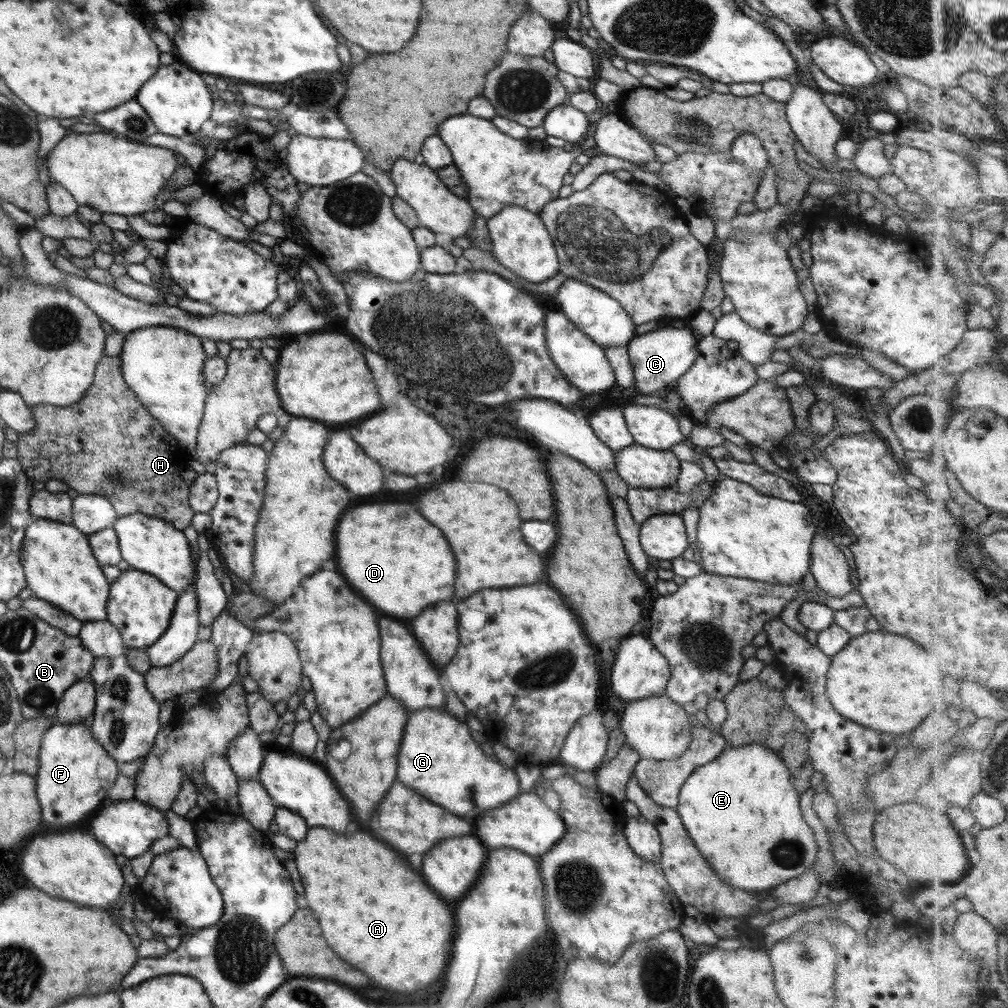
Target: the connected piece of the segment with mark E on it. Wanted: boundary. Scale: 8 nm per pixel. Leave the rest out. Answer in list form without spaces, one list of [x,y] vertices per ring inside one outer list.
[[[758,744],[726,746],[717,758],[698,766],[680,786],[675,808],[683,828],[710,867],[728,885],[747,891],[772,889],[799,876],[813,864],[817,844],[813,830],[805,823],[799,809],[800,794],[795,792],[790,772],[772,750]]]

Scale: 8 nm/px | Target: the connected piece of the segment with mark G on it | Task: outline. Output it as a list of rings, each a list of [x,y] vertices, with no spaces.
[[[425,707],[408,713],[402,741],[399,745],[396,767],[397,781],[413,788],[419,796],[427,798],[429,802],[443,806],[447,812],[455,814],[455,816],[469,814],[475,806],[481,810],[495,808],[495,806],[503,804],[505,798],[509,798],[513,794],[517,796],[521,792],[514,769],[501,765],[495,756],[485,755],[480,746],[471,739],[466,723],[441,709]]]

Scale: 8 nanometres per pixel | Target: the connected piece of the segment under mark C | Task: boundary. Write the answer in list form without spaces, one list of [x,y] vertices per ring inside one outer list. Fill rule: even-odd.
[[[688,326],[683,328],[664,327],[631,337],[626,342],[628,359],[632,370],[632,386],[645,398],[654,398],[656,394],[667,390],[667,384],[673,384],[691,366],[696,355],[696,340]]]

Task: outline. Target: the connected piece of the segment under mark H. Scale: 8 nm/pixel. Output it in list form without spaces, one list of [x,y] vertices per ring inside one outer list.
[[[103,355],[98,361],[95,367],[95,376],[91,386],[84,393],[84,395],[76,402],[75,406],[65,406],[59,408],[57,406],[51,406],[50,404],[37,404],[31,406],[32,414],[34,415],[34,421],[36,422],[35,429],[27,434],[18,435],[16,442],[16,458],[23,466],[26,474],[32,480],[39,480],[39,482],[47,482],[52,478],[55,480],[61,480],[63,484],[67,484],[68,488],[73,488],[79,495],[84,494],[96,494],[107,498],[112,504],[113,512],[115,512],[116,518],[121,518],[121,515],[127,514],[145,514],[149,518],[157,518],[167,524],[171,524],[176,530],[183,531],[190,526],[191,518],[194,515],[188,505],[188,486],[181,480],[181,470],[188,468],[188,462],[190,460],[190,454],[185,452],[175,440],[164,428],[160,425],[160,422],[156,421],[154,416],[148,414],[147,409],[137,400],[135,393],[127,386],[127,383],[123,380],[122,372],[120,369],[121,363],[119,356],[105,356]]]

